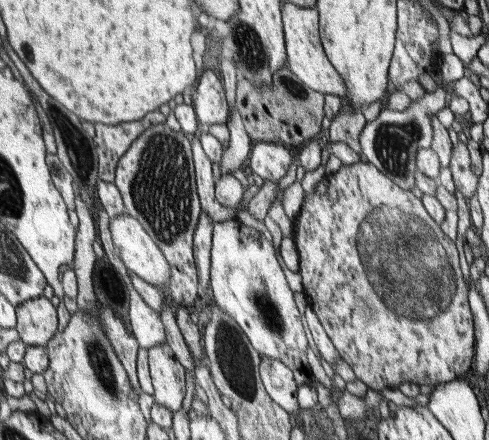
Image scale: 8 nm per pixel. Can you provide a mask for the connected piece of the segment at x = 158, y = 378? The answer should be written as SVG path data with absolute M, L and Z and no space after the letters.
M166 343L146 347L148 369L154 385L154 401L168 407L172 413L180 409L184 399L184 373L186 369L174 359L174 353Z

